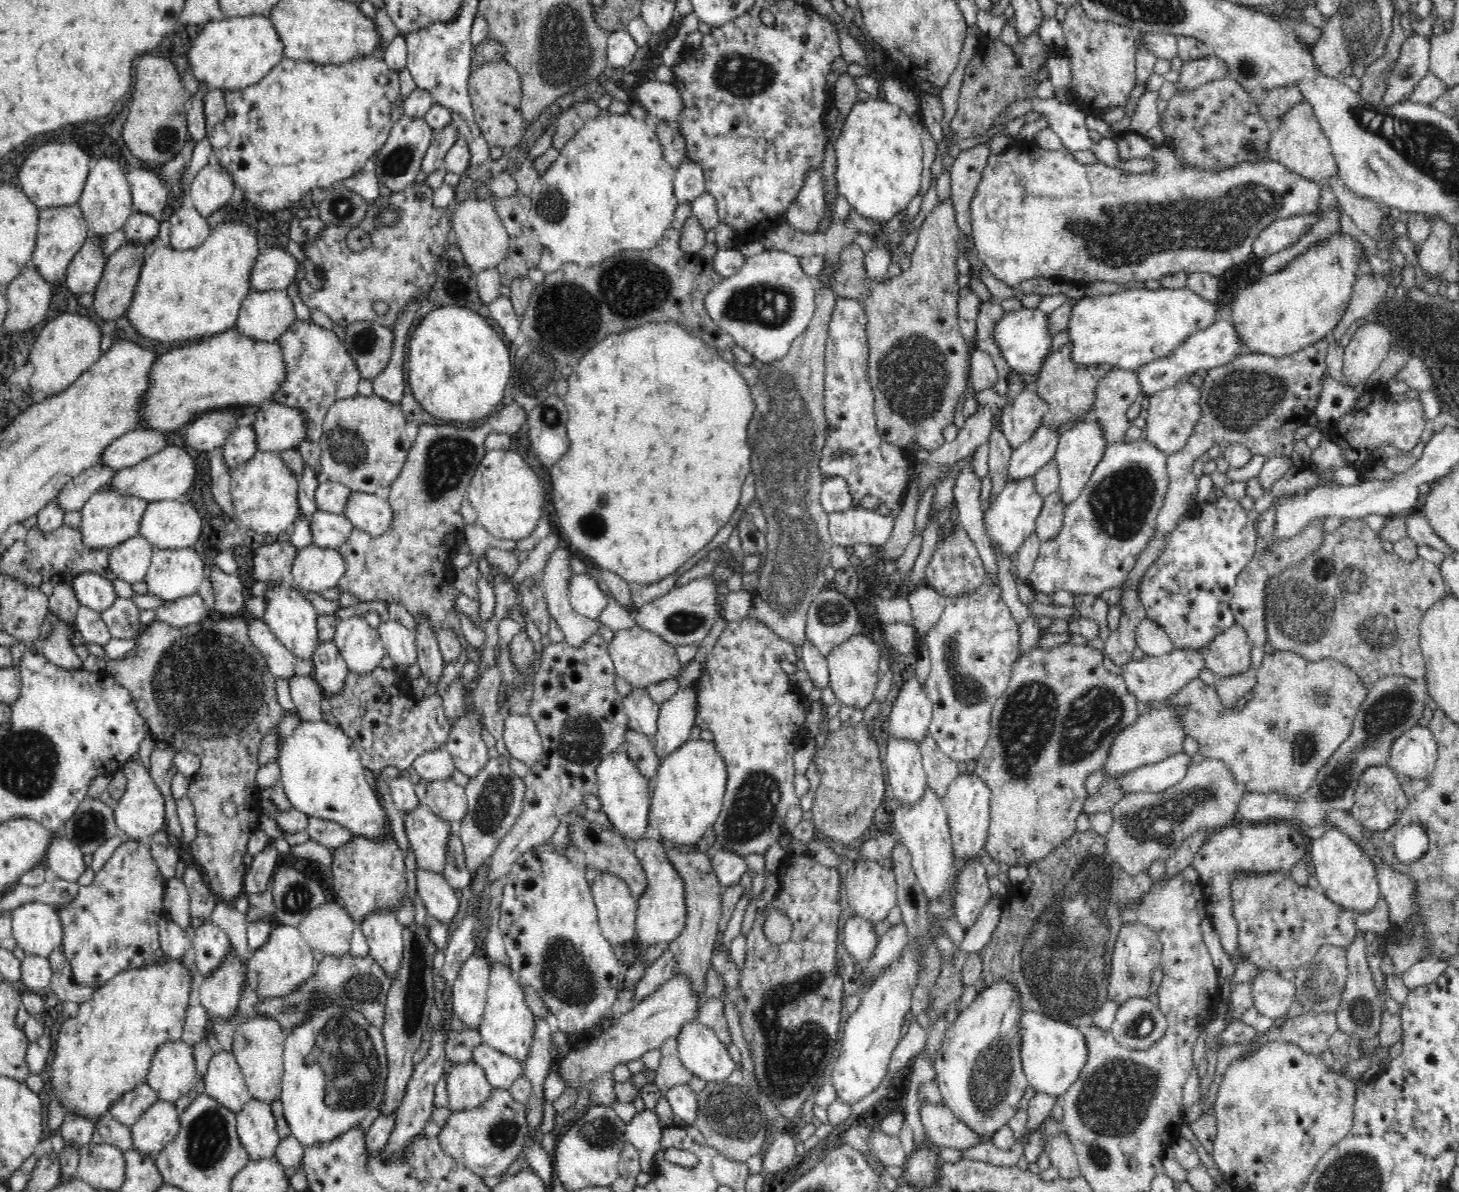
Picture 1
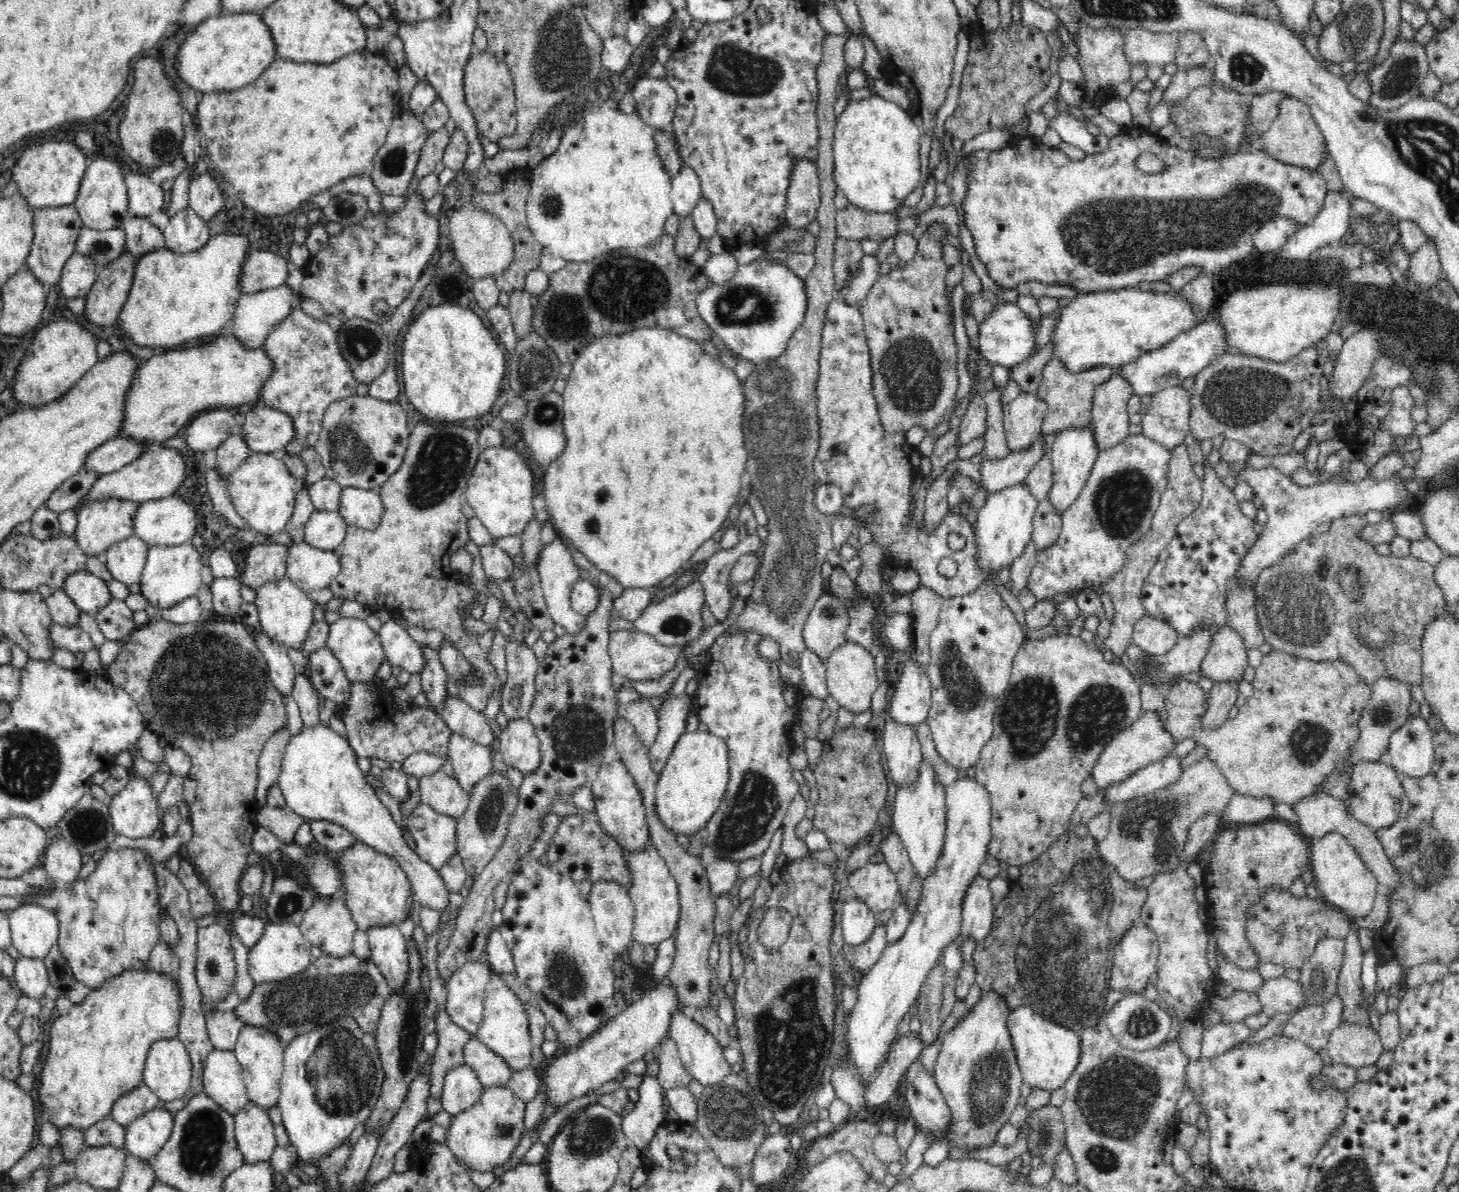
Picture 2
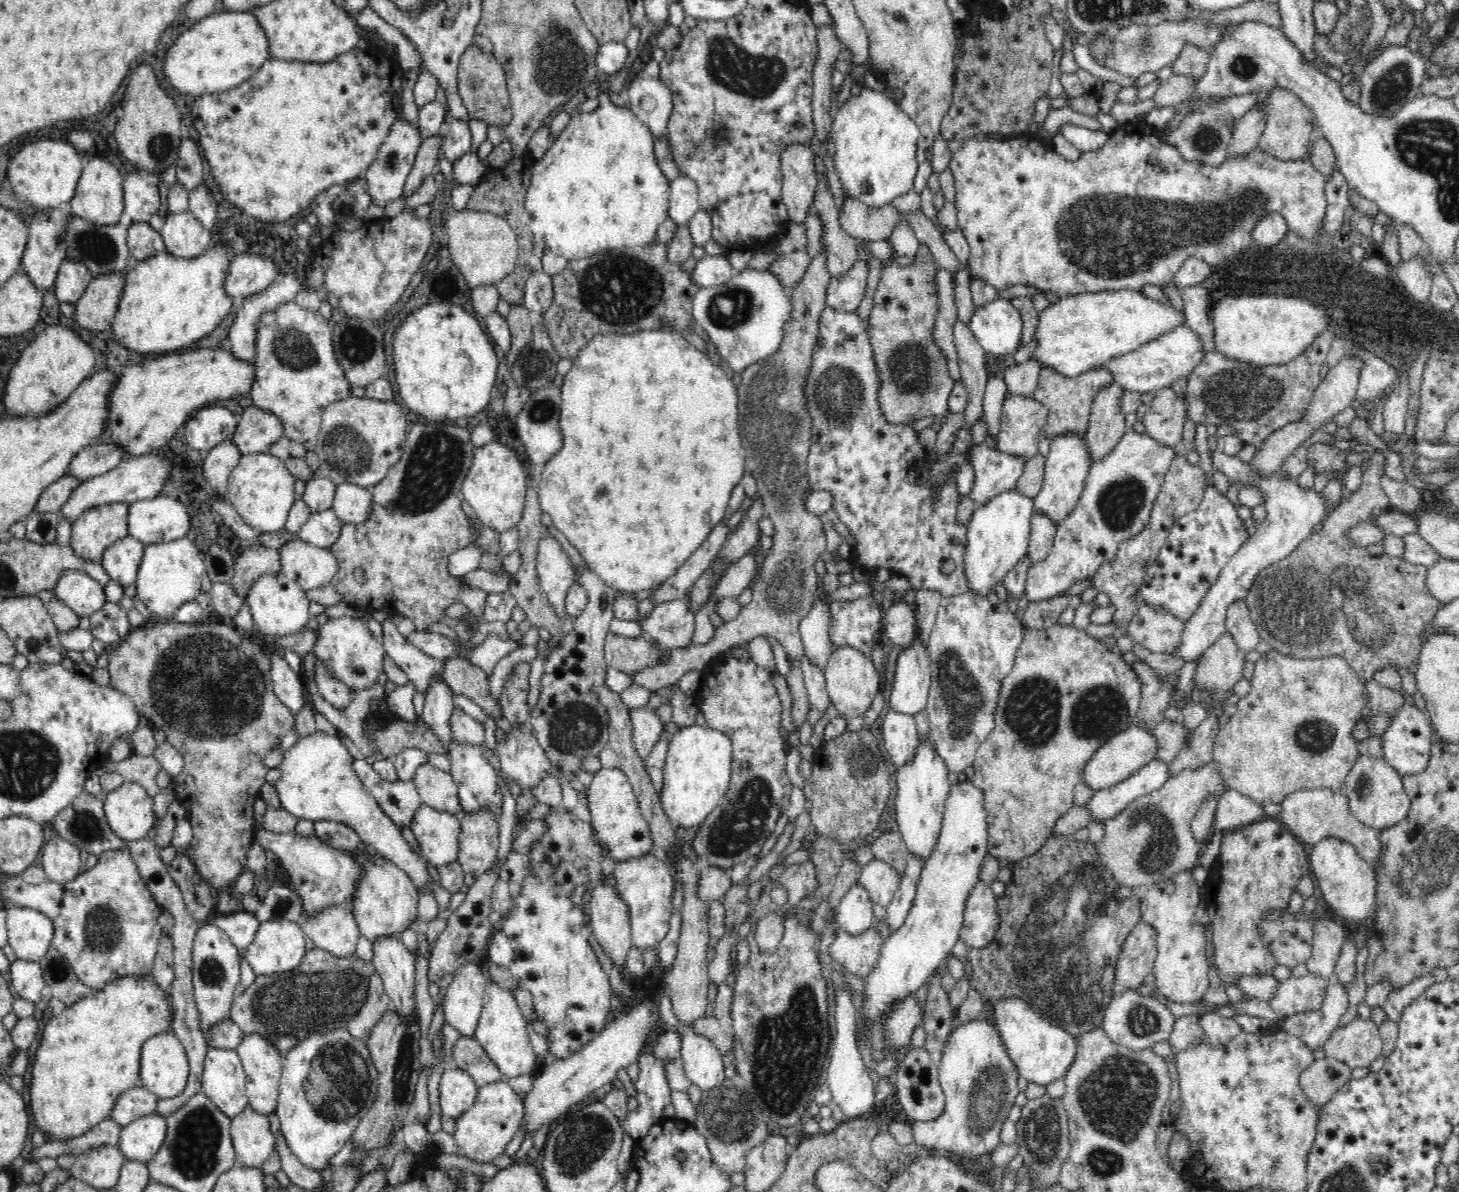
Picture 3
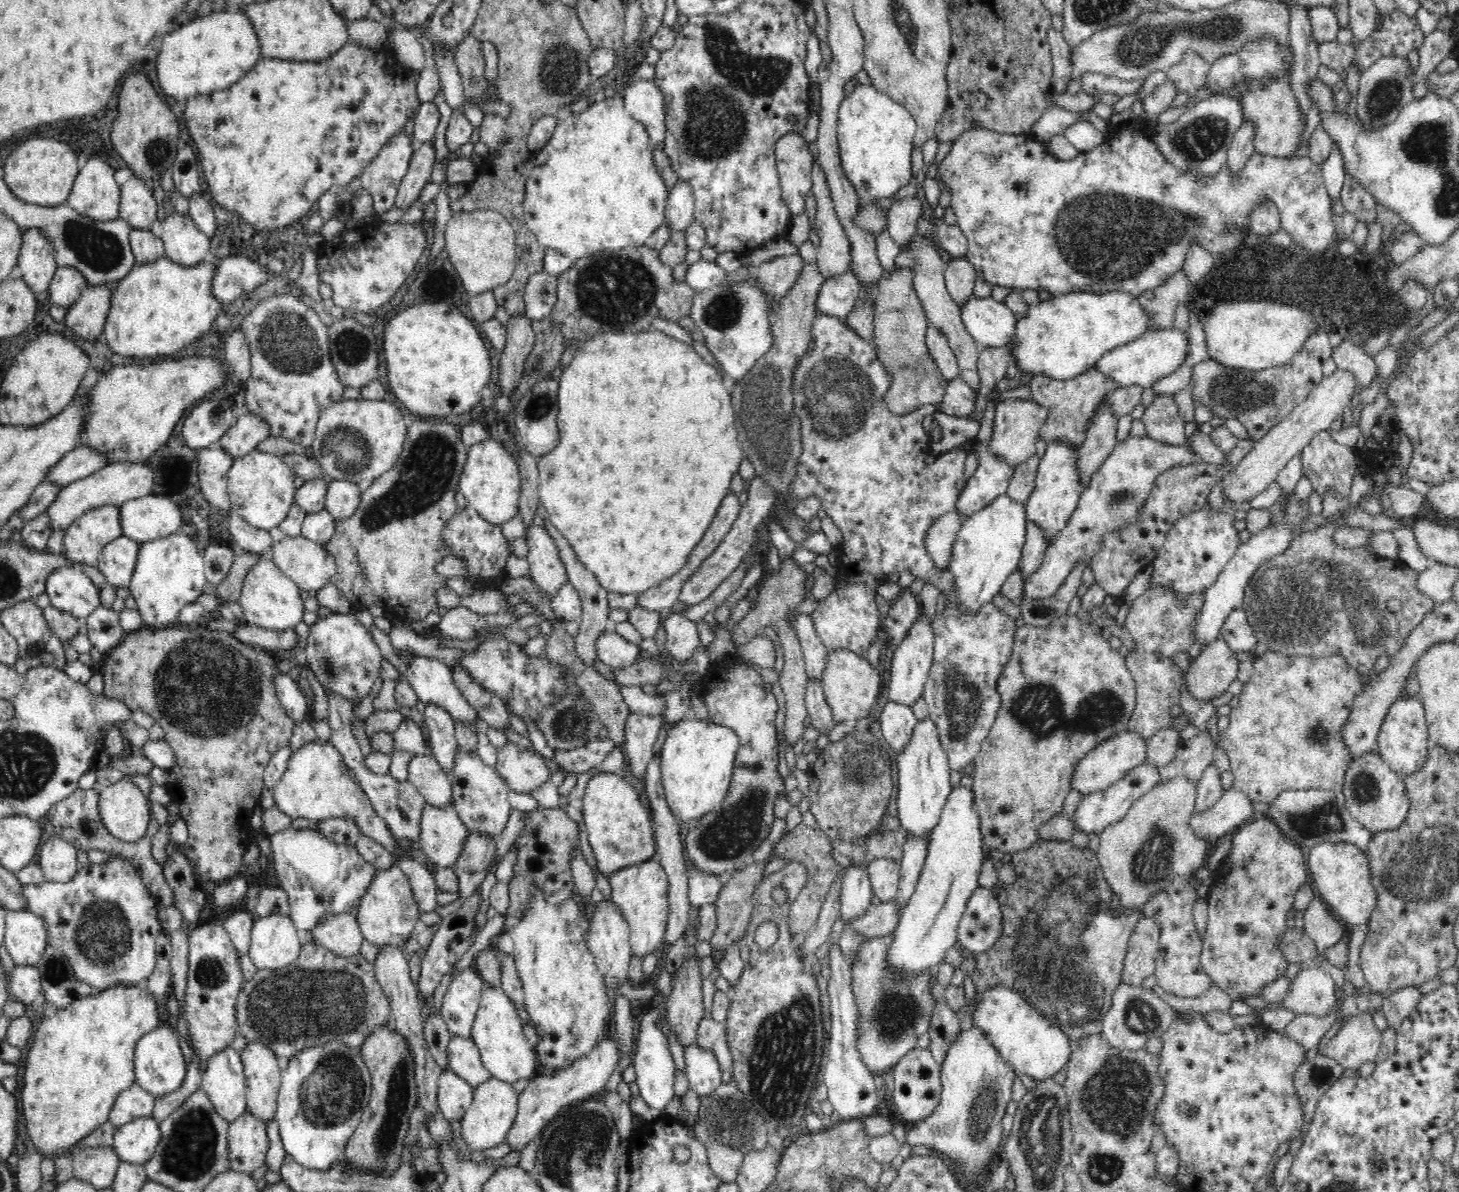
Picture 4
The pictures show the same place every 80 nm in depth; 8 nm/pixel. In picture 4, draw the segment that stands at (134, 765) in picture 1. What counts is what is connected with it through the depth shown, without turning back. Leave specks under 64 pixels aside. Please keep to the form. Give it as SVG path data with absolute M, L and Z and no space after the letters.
M124 778L98 795L98 814L112 836L124 842L136 842L146 834L151 802L140 787Z

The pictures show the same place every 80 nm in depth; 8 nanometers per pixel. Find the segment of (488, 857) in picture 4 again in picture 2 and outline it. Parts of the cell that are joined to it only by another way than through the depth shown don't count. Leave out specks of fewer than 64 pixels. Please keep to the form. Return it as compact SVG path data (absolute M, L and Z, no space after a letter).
M494 770L485 781L478 782L469 794L469 805L464 814L457 818L457 853L462 857L466 875L476 876L493 859L501 848L518 804L518 789L514 788L508 776L501 776Z

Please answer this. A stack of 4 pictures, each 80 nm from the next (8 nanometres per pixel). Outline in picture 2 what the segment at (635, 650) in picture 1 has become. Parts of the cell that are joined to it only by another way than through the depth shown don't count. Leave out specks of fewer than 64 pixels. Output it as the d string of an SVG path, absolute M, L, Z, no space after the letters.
M633 629L609 632L607 650L614 673L632 681L652 681L660 679L666 672L674 669L682 649L683 647L678 646L663 646L650 635Z

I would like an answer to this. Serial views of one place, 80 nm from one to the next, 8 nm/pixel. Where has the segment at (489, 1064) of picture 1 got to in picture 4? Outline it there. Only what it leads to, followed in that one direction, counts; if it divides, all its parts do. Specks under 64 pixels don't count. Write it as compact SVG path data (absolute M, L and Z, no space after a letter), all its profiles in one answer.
M453 1035L448 1044L447 1060L454 1074L473 1087L491 1078L488 1069L482 1065L480 1049L472 1038Z

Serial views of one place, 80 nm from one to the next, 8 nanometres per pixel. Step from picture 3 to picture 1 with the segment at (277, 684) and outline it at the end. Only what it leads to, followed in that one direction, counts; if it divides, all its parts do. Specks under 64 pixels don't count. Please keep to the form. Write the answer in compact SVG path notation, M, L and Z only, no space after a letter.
M252 617L248 622L250 641L267 661L269 672L275 677L292 679L295 675L297 659L282 642L263 624L262 617Z

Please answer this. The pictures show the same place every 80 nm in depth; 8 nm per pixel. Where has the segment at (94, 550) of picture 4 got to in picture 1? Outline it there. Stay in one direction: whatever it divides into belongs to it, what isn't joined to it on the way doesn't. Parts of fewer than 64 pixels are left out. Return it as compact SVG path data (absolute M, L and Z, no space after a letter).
M105 485L100 492L93 494L82 506L79 534L86 548L111 549L112 547L139 534L139 519L146 510L147 501L138 497L122 496L122 493L111 492Z

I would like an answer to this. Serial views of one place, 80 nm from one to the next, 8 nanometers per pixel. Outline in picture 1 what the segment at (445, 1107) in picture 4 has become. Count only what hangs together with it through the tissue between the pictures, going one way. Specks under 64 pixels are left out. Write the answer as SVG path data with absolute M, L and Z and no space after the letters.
M472 1060L454 1064L445 1079L452 1111L474 1109L480 1106L494 1088L487 1084L482 1068Z

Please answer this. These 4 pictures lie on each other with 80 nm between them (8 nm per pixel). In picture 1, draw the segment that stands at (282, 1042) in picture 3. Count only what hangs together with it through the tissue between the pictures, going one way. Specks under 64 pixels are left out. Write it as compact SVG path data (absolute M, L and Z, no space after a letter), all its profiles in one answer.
M350 953L340 957L325 955L324 960L318 964L316 978L304 979L300 986L283 995L278 995L278 997L282 997L282 1000L270 1000L264 1006L260 1006L258 1012L270 1014L268 1018L275 1020L281 1028L290 1030L292 1026L298 1028L310 1020L318 1008L334 1004L339 1008L362 1013L370 1025L380 1030L383 1026L383 1011L391 981L391 978L386 975L386 971L370 954L366 957L354 957Z

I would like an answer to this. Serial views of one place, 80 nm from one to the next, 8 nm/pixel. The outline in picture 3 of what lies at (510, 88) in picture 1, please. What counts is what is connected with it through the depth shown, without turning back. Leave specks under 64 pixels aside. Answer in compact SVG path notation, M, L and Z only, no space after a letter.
M472 42L458 58L458 92L462 104L466 106L472 118L483 120L491 125L508 125L512 119L512 109L508 97L507 80L502 64L493 53L485 53Z

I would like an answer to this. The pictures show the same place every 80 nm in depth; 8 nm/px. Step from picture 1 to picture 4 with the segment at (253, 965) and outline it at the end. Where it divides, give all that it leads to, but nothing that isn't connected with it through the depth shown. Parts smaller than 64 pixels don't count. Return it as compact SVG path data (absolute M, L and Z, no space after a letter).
M278 914L255 917L250 930L249 957L260 970L276 970L294 962L302 944L289 917Z

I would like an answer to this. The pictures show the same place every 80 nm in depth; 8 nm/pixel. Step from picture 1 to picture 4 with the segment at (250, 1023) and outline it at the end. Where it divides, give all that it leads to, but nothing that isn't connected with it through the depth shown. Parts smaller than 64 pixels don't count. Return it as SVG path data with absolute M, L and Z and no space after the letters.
M249 1041L241 1052L247 1112L259 1121L274 1120L281 1085L281 1068L274 1051L262 1041Z

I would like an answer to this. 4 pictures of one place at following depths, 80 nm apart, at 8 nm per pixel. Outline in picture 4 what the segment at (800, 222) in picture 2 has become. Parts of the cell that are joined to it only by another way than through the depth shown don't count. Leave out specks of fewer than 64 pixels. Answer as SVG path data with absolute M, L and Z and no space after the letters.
M788 132L776 142L775 160L782 198L792 216L805 212L804 201L811 197L811 173L815 159L809 144L797 132Z

